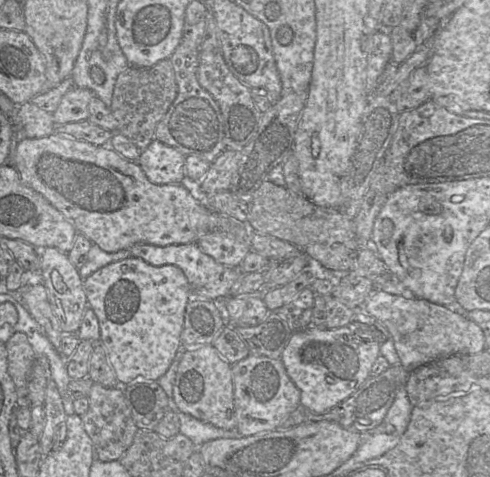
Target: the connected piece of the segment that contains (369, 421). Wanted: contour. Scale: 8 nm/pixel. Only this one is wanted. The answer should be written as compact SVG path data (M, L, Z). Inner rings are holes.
M393 365L377 376L370 376L351 396L326 412L317 414L303 407L299 407L290 413L275 430L288 430L301 424L314 421L335 422L351 432L361 433L373 430L382 424L397 393L405 389L409 374L410 371L404 369L401 365Z

